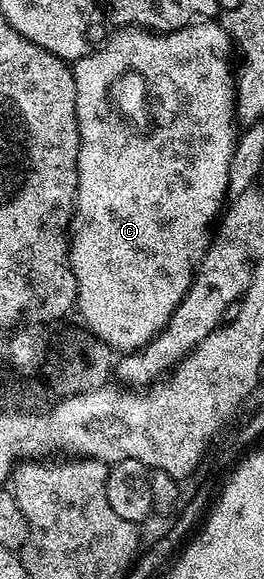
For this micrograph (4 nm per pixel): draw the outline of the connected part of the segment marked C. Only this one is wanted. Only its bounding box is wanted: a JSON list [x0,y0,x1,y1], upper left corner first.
[68,21,240,353]

